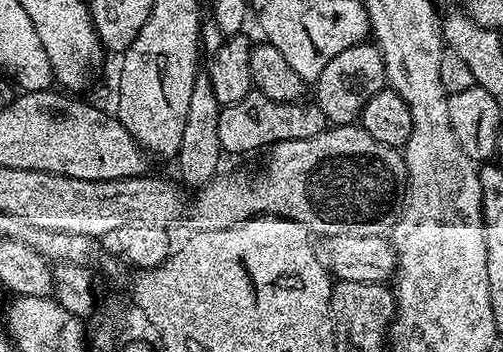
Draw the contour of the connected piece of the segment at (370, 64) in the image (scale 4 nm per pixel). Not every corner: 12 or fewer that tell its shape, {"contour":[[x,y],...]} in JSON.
{"contour":[[365,40],[322,68],[314,101],[329,123],[359,119],[385,89],[384,57]]}

